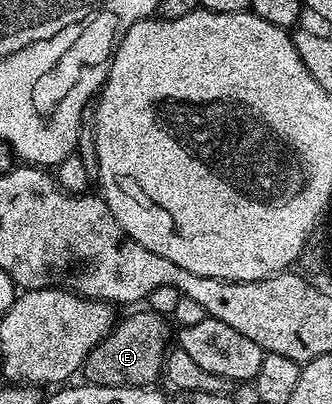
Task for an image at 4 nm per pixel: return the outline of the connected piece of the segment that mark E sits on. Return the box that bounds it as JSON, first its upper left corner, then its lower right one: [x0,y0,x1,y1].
[83,310,171,388]

